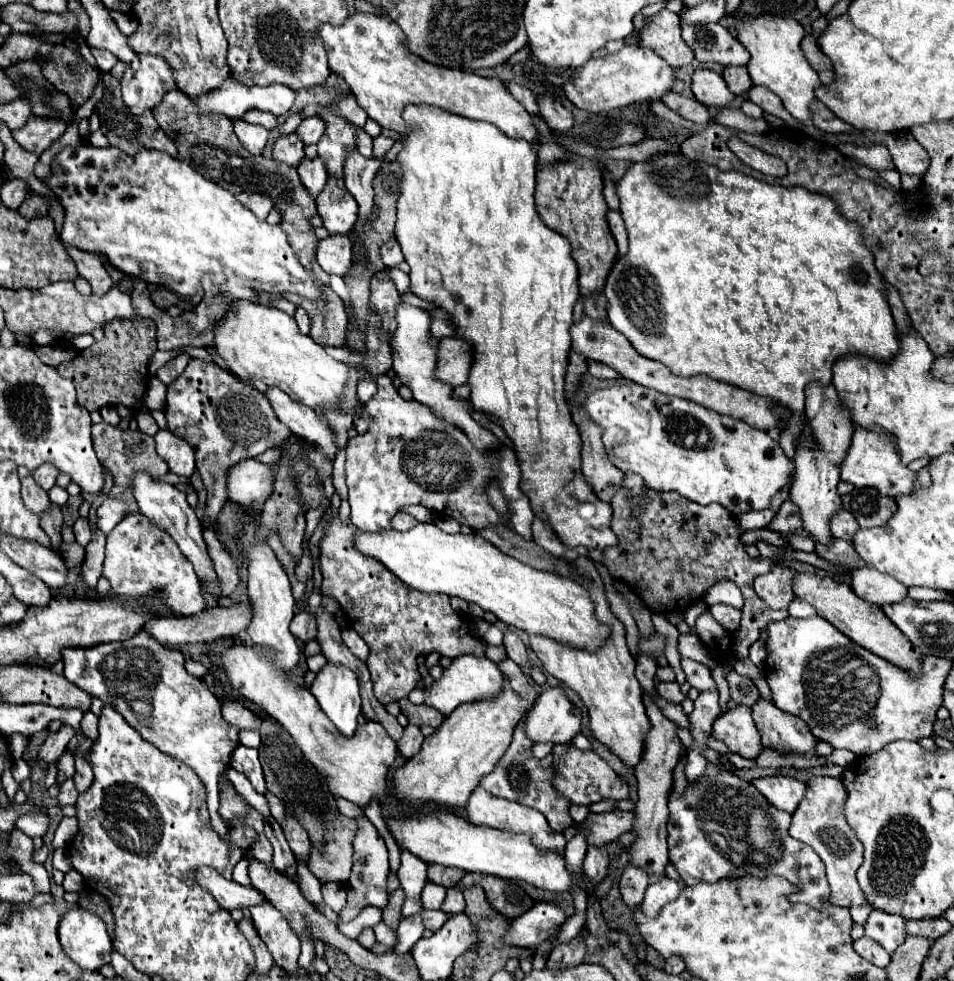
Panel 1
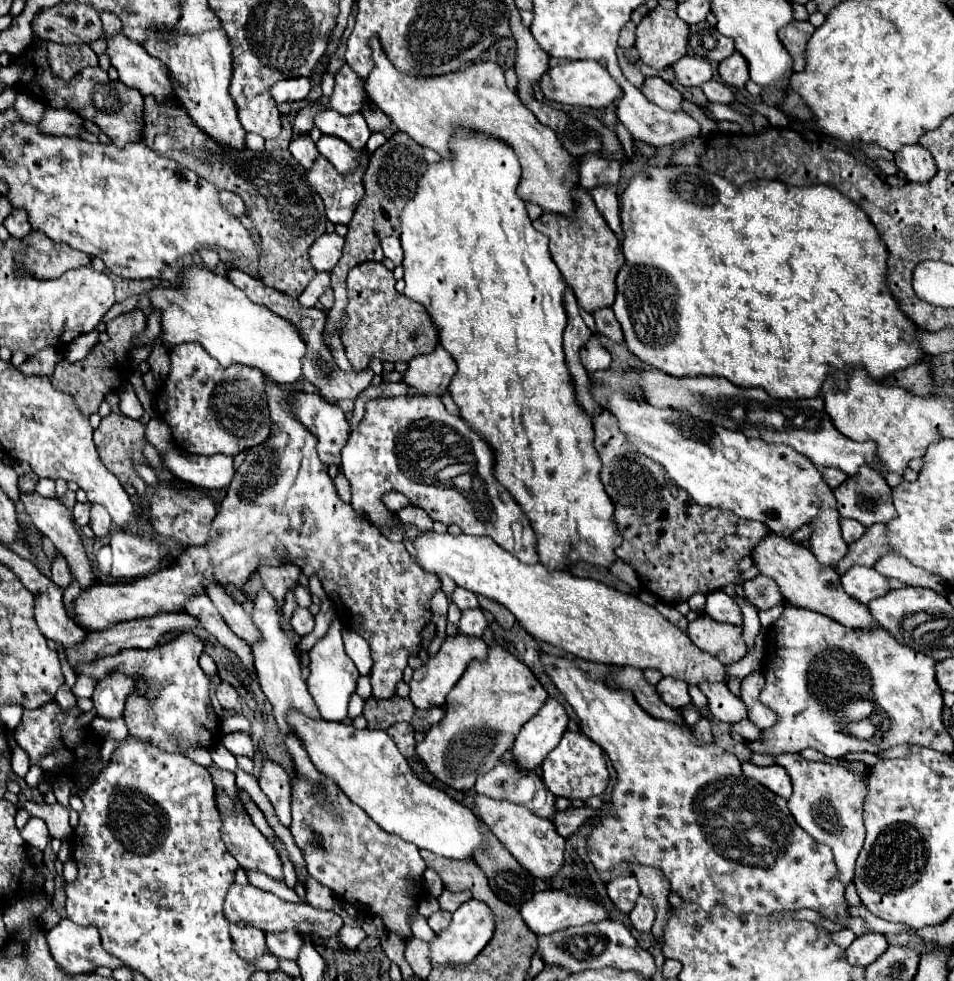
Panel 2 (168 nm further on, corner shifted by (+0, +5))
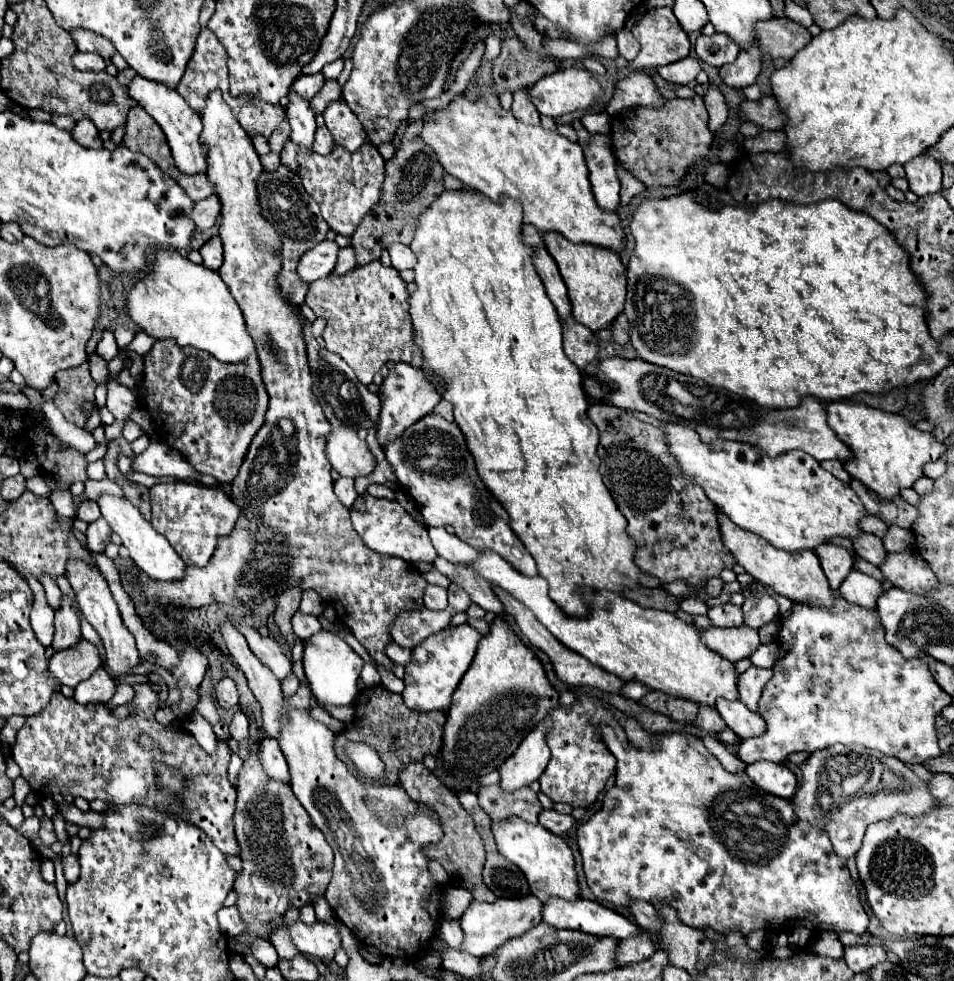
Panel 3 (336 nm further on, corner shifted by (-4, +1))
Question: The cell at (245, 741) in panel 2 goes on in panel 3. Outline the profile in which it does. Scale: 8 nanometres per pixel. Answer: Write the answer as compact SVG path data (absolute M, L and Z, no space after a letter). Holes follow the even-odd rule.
M237 712L231 726L229 726L229 732L231 736L237 740L237 742L243 742L249 738L249 720L243 712Z

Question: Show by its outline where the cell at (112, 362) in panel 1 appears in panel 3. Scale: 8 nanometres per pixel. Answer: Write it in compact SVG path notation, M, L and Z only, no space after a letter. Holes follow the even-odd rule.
M89 362L57 372L55 380L59 384L53 400L55 406L69 422L79 428L85 428L85 422L89 418L85 404L91 402L95 406L95 380L89 374Z

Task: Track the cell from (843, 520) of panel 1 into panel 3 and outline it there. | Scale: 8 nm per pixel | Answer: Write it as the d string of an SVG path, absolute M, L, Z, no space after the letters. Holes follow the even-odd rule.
M859 532L859 536L853 538L853 550L857 552L857 556L865 558L867 562L871 562L875 566L879 566L887 556L881 538L877 538L875 534L869 534L869 532Z

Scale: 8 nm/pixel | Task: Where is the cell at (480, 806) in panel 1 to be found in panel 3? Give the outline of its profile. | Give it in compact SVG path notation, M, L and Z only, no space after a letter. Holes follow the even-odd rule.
M507 818L493 822L493 836L497 842L497 850L509 862L517 864L521 872L525 872L531 894L535 894L541 902L545 902L549 896L559 896L565 900L579 898L573 854L563 838L555 836L553 832L547 832L541 824L529 824L523 818Z

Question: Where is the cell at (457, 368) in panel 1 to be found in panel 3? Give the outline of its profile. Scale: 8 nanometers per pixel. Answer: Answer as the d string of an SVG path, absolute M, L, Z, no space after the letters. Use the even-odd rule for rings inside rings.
M395 364L381 386L381 416L377 432L379 444L385 444L385 440L393 440L393 436L401 436L401 432L409 428L413 420L419 420L421 416L429 414L439 402L441 388L429 378L423 368L417 368L413 364Z

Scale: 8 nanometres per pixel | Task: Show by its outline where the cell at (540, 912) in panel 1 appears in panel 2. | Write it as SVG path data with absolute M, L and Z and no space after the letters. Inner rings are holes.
M563 890L535 892L535 900L525 902L521 916L535 934L553 934L569 926L581 926L609 918L601 904L581 896L565 894Z

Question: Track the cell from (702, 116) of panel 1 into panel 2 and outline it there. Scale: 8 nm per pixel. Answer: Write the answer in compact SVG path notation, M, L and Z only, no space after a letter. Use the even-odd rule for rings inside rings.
M653 76L653 78L645 78L643 82L643 88L641 92L645 94L645 98L653 104L657 104L659 108L663 110L681 110L681 94L671 86L667 84L665 80Z

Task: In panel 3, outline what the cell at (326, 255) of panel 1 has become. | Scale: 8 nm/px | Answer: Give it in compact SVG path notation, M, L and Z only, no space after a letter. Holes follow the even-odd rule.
M323 240L321 244L317 244L309 252L305 252L297 266L301 280L315 282L315 280L327 278L335 268L337 252L339 252L339 246L331 240Z

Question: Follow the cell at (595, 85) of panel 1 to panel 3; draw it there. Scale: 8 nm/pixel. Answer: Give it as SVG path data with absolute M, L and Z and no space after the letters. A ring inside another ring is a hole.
M567 68L543 76L529 90L539 114L557 118L575 110L591 108L603 92L603 86L591 72Z

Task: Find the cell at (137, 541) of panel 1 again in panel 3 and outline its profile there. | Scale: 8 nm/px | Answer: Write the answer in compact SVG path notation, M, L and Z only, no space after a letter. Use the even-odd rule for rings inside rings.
M229 620L219 622L219 632L227 644L229 654L235 658L235 662L241 666L249 680L249 688L255 694L255 698L261 704L263 712L263 728L271 738L277 738L277 708L281 708L281 688L279 680L269 672L269 668L251 652L247 646L247 640L233 628Z

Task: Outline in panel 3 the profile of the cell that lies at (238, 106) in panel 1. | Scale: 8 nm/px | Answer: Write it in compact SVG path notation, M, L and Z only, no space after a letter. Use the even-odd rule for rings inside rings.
M323 74L299 76L299 78L293 82L291 90L293 90L297 96L301 96L301 98L305 98L305 100L311 100L311 98L313 98L313 96L315 96L315 94L321 90L323 82L325 82Z

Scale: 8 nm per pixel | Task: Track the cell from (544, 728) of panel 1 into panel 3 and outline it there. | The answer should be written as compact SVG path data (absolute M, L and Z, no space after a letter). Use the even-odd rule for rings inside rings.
M547 716L527 734L521 746L513 752L513 756L505 760L505 764L501 764L499 784L507 788L507 792L513 792L521 786L529 786L543 774L551 756L549 746L547 746L549 726L551 726L551 720Z

